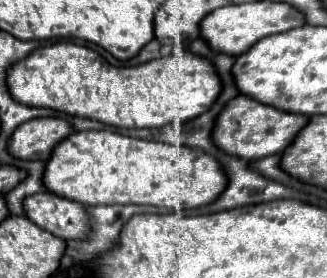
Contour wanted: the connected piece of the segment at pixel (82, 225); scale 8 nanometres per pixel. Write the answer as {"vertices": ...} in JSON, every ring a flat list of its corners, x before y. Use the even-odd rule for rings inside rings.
{"vertices":[[39,192,23,200,23,210,33,224,63,240,81,240,89,234,89,216,83,204]]}

